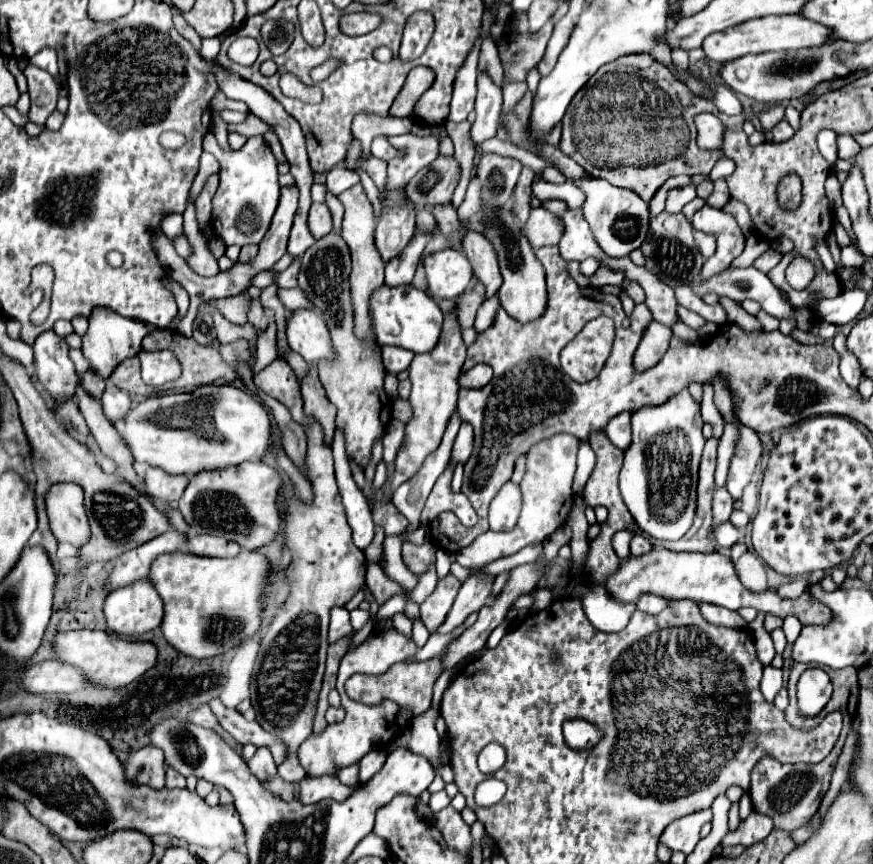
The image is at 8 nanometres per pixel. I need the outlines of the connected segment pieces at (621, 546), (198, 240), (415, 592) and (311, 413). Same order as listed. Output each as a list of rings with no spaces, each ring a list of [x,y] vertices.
[[[621,530],[621,532],[617,532],[615,536],[613,536],[613,548],[615,548],[615,552],[617,552],[617,556],[623,560],[625,556],[631,556],[631,552],[629,552],[629,542],[631,542],[631,538],[633,538],[633,532],[629,532],[629,530]]]
[[[191,200],[187,202],[187,210],[183,212],[183,232],[191,244],[191,256],[187,258],[187,264],[193,272],[197,272],[199,276],[215,276],[219,274],[219,266],[217,266],[217,260],[213,258],[211,250],[209,250],[209,244],[207,244],[207,238],[203,236],[197,220],[195,220],[195,206],[191,204]]]
[[[431,564],[427,570],[425,570],[425,574],[421,574],[419,576],[419,582],[417,582],[417,586],[409,592],[409,598],[413,600],[413,602],[417,602],[417,604],[423,604],[423,600],[431,594],[431,590],[435,588],[435,584],[437,584],[437,570],[435,570],[435,564]]]
[[[313,366],[311,372],[301,382],[301,396],[303,396],[303,408],[305,416],[319,420],[323,432],[325,432],[325,444],[333,444],[335,436],[335,406],[329,402],[319,378],[317,368]]]

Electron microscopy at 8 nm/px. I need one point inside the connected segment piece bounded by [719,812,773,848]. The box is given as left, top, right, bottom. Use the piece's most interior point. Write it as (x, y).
(753, 829)

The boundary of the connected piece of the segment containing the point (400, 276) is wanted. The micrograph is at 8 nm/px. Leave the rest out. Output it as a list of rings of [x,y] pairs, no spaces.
[[[417,232],[413,236],[413,240],[409,242],[409,246],[401,252],[401,256],[397,256],[395,260],[391,260],[385,266],[385,284],[387,286],[393,288],[393,286],[411,284],[415,268],[417,268],[417,262],[419,262],[419,256],[421,256],[427,242],[429,242],[429,236]]]

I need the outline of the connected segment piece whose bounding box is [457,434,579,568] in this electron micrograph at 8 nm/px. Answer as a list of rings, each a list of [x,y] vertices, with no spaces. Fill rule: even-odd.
[[[555,434],[551,438],[545,438],[537,444],[533,444],[533,448],[527,452],[527,472],[521,480],[523,510],[521,510],[517,526],[509,532],[491,532],[489,530],[485,534],[477,536],[467,548],[463,548],[457,554],[457,562],[465,568],[481,568],[499,558],[511,556],[529,544],[543,542],[557,528],[561,528],[565,524],[567,514],[573,504],[571,482],[573,482],[573,474],[575,474],[577,446],[579,446],[579,440],[569,434]]]

